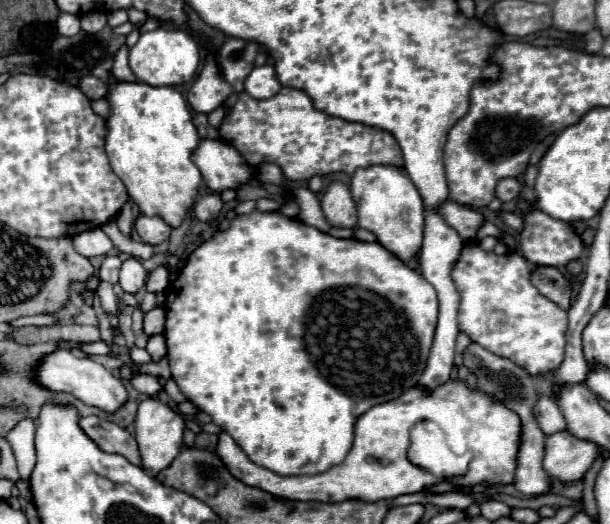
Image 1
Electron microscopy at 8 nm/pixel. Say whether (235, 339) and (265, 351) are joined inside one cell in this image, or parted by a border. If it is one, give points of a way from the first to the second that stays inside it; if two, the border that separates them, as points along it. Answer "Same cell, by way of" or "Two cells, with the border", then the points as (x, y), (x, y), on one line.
Same cell, by way of (248, 349)

